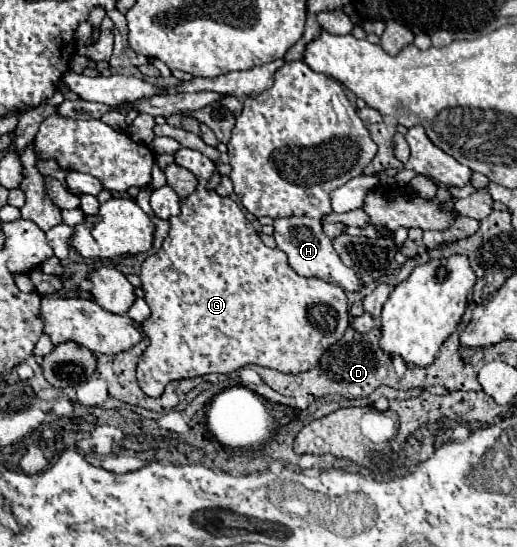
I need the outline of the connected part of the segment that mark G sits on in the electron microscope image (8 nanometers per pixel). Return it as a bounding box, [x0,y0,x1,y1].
[138,147,350,397]

